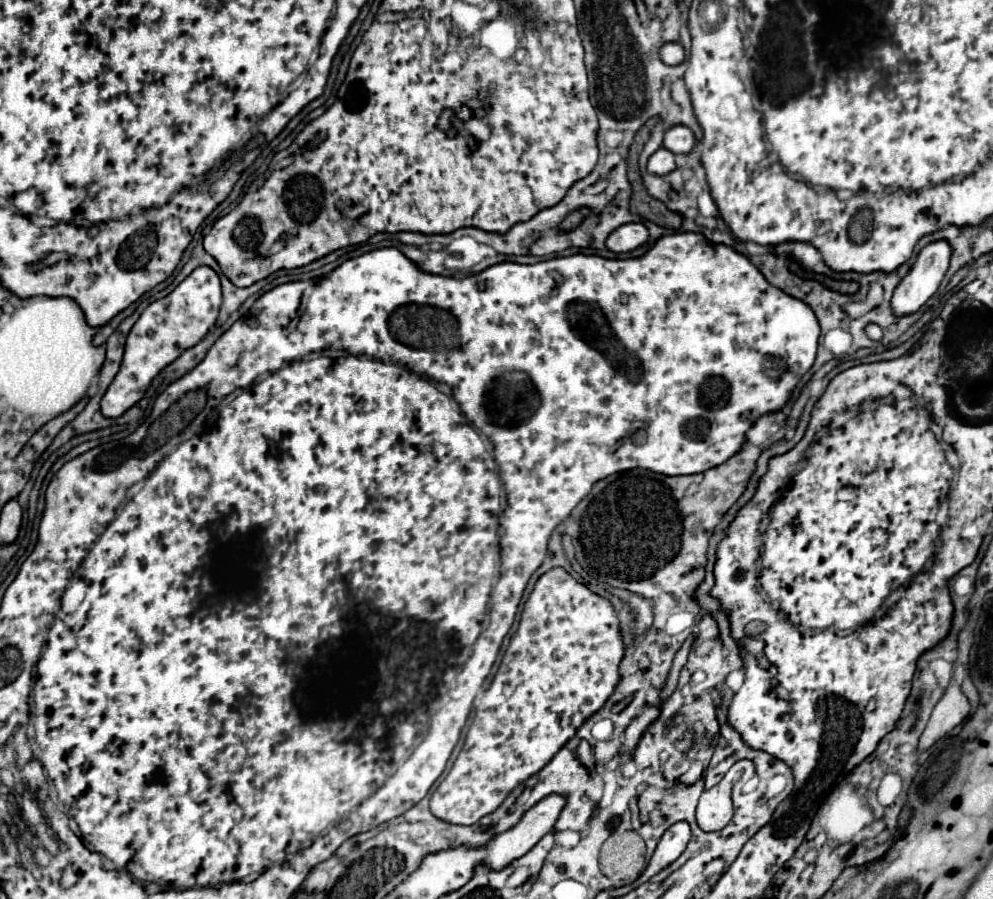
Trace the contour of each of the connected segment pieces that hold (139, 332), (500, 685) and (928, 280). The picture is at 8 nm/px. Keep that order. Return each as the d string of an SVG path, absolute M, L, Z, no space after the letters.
M198 267L168 297L150 303L134 323L132 333L128 333L120 371L100 401L102 413L106 417L120 417L134 407L144 397L150 381L208 333L218 317L220 301L222 291L218 275L210 267Z
M560 567L544 573L524 605L518 631L502 657L492 685L476 707L458 759L438 785L438 791L430 797L430 811L442 821L460 825L474 825L492 813L518 783L540 771L576 729L606 703L618 683L618 663L622 655L624 643L612 605L586 585L574 581Z
M940 239L928 243L916 257L916 263L908 275L900 281L892 295L894 315L910 315L918 311L940 287L950 263L952 247L948 241Z

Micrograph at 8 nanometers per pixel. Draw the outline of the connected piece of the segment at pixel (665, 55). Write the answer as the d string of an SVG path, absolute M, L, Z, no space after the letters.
M664 43L664 47L660 49L660 59L666 65L678 65L684 61L684 49L680 43Z

